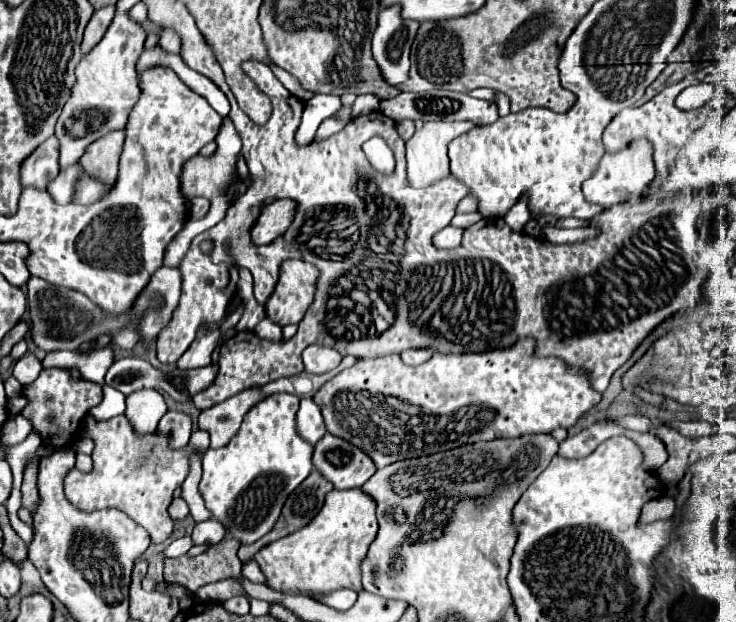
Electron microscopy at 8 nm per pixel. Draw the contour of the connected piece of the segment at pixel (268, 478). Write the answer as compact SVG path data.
M274 394L258 402L246 416L238 430L238 434L222 448L208 448L202 456L202 480L200 480L200 492L204 496L206 508L214 514L214 518L242 544L252 544L260 540L264 534L268 534L286 502L286 498L302 484L302 480L308 478L308 474L314 470L312 464L312 452L314 446L306 442L296 432L296 412L298 412L298 398L294 394Z

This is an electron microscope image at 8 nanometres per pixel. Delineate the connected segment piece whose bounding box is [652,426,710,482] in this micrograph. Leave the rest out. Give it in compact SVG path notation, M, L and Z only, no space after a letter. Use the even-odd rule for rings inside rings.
M660 426L660 428L652 430L652 434L656 434L666 444L668 454L670 454L666 466L660 468L660 478L666 480L666 482L680 480L690 464L694 464L702 456L710 454L710 450L706 446L706 440L684 438L668 426Z

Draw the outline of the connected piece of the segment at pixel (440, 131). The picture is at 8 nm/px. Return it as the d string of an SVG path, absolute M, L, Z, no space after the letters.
M426 122L416 134L406 142L407 177L416 189L426 188L450 174L448 170L448 144L456 136L470 130L470 122Z

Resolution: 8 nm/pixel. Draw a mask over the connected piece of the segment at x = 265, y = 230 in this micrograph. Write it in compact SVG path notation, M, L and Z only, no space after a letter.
M278 200L270 206L264 206L260 218L256 218L250 232L254 246L268 244L278 236L282 236L292 224L294 214L296 214L296 204L292 200Z

